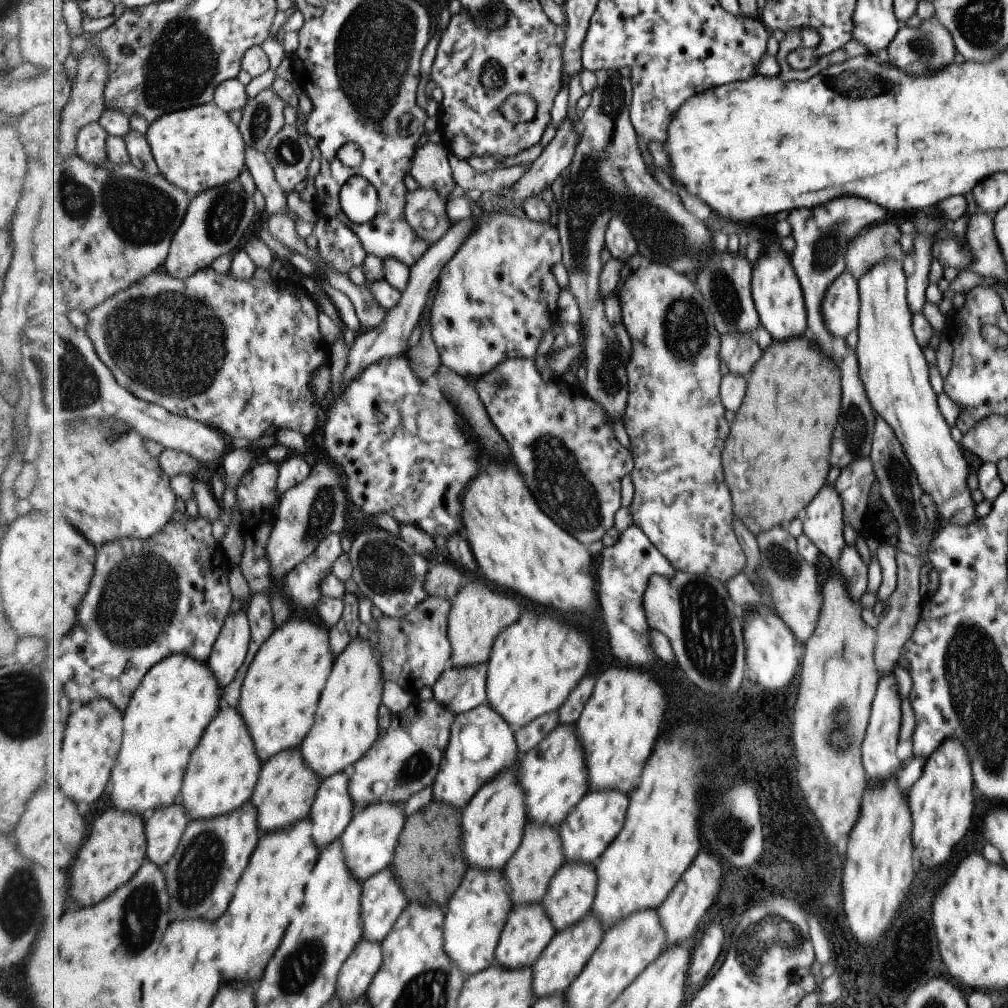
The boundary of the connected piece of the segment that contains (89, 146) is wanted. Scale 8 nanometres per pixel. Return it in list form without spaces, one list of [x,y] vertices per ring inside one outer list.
[[[101,122],[87,124],[79,132],[77,148],[79,156],[87,160],[87,164],[102,164],[107,160],[107,140],[110,134],[103,128]]]

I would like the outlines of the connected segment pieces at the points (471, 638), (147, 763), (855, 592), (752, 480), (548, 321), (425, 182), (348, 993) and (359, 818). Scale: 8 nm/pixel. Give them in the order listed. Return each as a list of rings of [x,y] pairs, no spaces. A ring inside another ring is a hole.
[[[475,578],[475,582],[463,586],[451,601],[450,640],[454,652],[451,665],[455,668],[488,663],[495,640],[506,628],[513,626],[517,622],[517,616],[521,618],[523,612],[521,604],[511,594],[491,590],[481,582],[481,578]]]
[[[189,654],[169,656],[147,673],[125,712],[127,736],[123,736],[123,752],[119,754],[119,764],[111,774],[111,800],[117,810],[147,816],[158,808],[180,802],[187,767],[207,727],[223,705],[222,693],[223,686],[209,662],[195,660]]]
[[[844,544],[837,559],[837,572],[846,581],[846,588],[851,600],[859,601],[866,592],[867,565],[861,561],[855,544]]]
[[[795,338],[787,344],[775,342],[753,368],[747,384],[747,400],[731,426],[731,440],[726,442],[722,460],[727,468],[727,484],[731,484],[731,494],[735,496],[735,514],[756,537],[761,532],[786,526],[794,518],[802,517],[801,512],[823,486],[829,470],[829,440],[835,428],[837,410],[839,370],[811,346],[809,338]],[[739,476],[747,478],[747,490],[741,488]]]
[[[480,209],[472,217],[477,220],[477,230],[469,234],[440,274],[431,308],[431,328],[443,364],[453,368],[459,376],[476,381],[501,367],[506,360],[538,356],[541,337],[553,324],[553,316],[543,300],[543,278],[551,274],[551,266],[562,262],[564,254],[559,228],[551,226],[548,220],[537,221],[526,214],[519,217]]]
[[[427,141],[415,152],[414,163],[411,164],[410,176],[419,187],[435,188],[443,198],[451,199],[457,188],[453,169],[449,162],[448,147],[441,143]]]
[[[361,940],[339,973],[338,992],[344,1006],[368,993],[375,975],[381,970],[383,958],[381,942]]]
[[[379,802],[369,804],[363,809],[356,809],[353,820],[345,829],[341,840],[351,872],[363,883],[371,876],[392,866],[407,819],[407,802],[399,802],[399,804]]]

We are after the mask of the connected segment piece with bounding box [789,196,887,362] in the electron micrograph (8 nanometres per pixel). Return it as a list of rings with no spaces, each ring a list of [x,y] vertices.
[[[849,196],[833,200],[831,204],[823,204],[819,208],[795,210],[789,216],[789,222],[793,226],[791,235],[796,243],[791,256],[806,296],[811,340],[815,340],[815,344],[819,344],[819,348],[823,348],[823,352],[827,352],[827,356],[831,356],[831,360],[835,362],[839,362],[839,356],[831,348],[831,336],[823,324],[819,302],[823,300],[823,294],[830,284],[846,270],[846,248],[851,241],[869,228],[870,224],[878,224],[881,220],[883,222],[886,212],[875,204]]]

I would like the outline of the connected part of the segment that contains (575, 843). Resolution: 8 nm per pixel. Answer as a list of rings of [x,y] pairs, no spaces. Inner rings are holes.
[[[591,792],[567,816],[559,827],[563,838],[563,850],[567,861],[596,864],[607,847],[615,842],[621,834],[621,824],[625,826],[625,816],[629,808],[630,798],[621,792]]]

